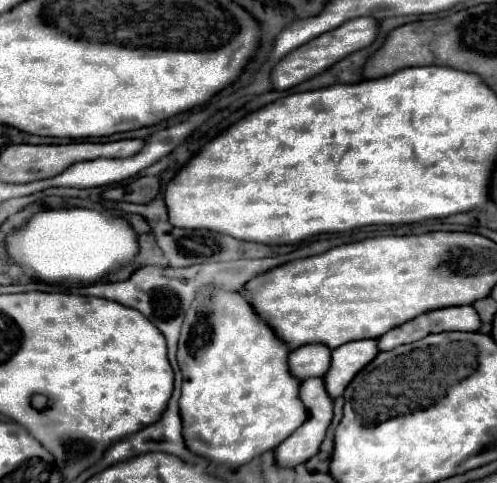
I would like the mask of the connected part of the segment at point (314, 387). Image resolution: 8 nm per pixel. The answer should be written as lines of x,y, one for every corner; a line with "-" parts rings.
321,377
305,379
299,389
299,399
307,409
307,419
275,449
275,461
279,461
279,465
301,465
309,461
319,451
333,419
333,403
323,389

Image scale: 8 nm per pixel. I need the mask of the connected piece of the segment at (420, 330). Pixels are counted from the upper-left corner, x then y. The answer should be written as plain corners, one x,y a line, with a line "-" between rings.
471,305
435,309
431,313
421,313
419,317
407,321
405,325
391,329
391,333
385,333
383,337
377,339
377,347
379,347
379,351
391,351
399,345
415,343
431,333
477,331
479,325
481,325
479,315

